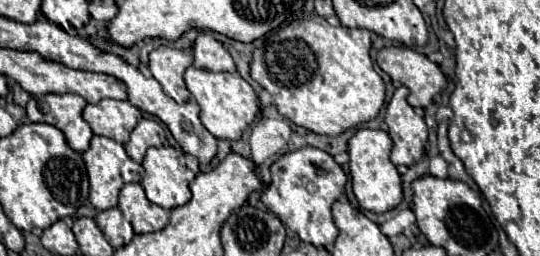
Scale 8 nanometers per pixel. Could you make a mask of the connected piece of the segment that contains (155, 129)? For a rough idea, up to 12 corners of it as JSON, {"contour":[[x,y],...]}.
{"contour":[[139,119],[125,143],[127,155],[141,163],[149,147],[161,147],[165,127]]}

